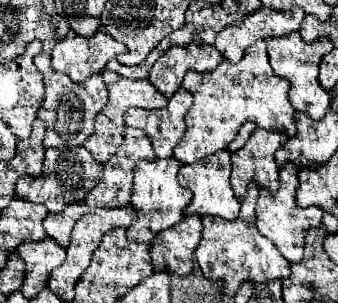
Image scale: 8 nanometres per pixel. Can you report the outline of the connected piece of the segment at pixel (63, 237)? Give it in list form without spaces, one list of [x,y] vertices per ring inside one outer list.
[[[84,201],[80,203],[70,203],[68,209],[64,209],[64,213],[60,215],[48,215],[44,219],[44,231],[50,239],[54,239],[60,247],[68,247],[70,243],[70,231],[74,227],[74,223],[82,217],[82,215],[93,213],[97,208],[94,205],[82,205]]]

